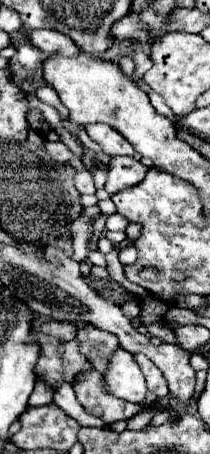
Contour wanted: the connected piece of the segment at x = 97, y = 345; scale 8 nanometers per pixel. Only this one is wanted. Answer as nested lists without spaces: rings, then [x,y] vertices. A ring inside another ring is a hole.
[[[84,325],[78,329],[78,347],[80,347],[80,353],[88,359],[88,363],[96,369],[96,359],[104,357],[102,365],[100,365],[100,373],[106,369],[106,361],[108,357],[114,353],[114,349],[118,349],[118,339],[112,335],[112,333],[104,333],[100,329],[96,329],[94,325]]]

